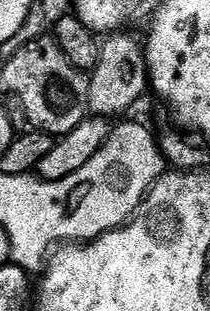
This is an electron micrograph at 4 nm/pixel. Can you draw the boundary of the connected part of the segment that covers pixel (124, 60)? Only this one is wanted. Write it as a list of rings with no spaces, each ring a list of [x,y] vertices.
[[[110,34],[102,42],[99,65],[95,65],[95,69],[88,76],[89,115],[98,119],[113,121],[118,117],[128,116],[125,114],[140,101],[141,94],[147,91],[147,68],[142,40],[125,34]]]

